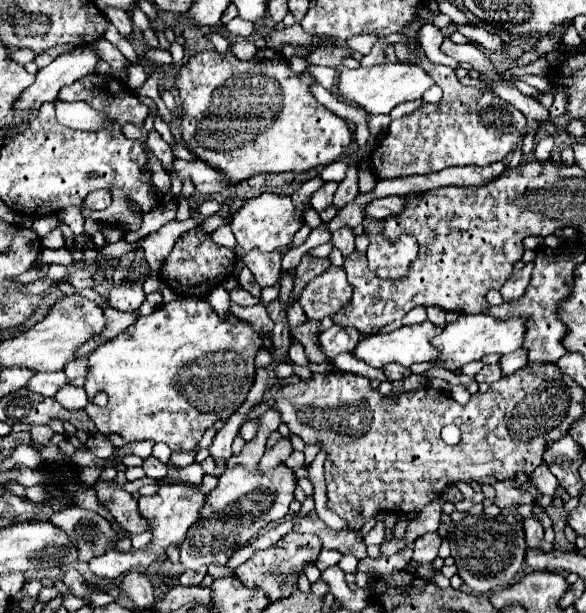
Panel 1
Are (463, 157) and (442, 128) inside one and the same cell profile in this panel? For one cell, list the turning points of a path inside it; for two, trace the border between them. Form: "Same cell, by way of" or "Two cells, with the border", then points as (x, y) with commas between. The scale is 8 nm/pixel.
Same cell, by way of (452, 144)

